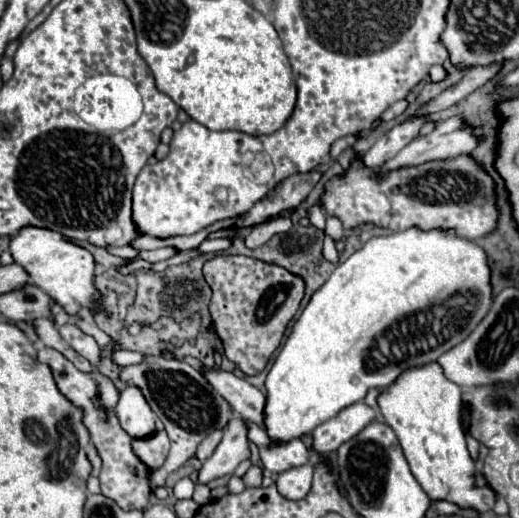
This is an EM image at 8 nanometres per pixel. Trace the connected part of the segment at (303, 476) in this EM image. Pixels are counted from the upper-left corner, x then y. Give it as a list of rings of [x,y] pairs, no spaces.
[[[303,465],[303,467],[295,467],[295,469],[279,473],[275,477],[275,487],[285,499],[297,501],[309,493],[311,479],[313,479],[313,467]]]

